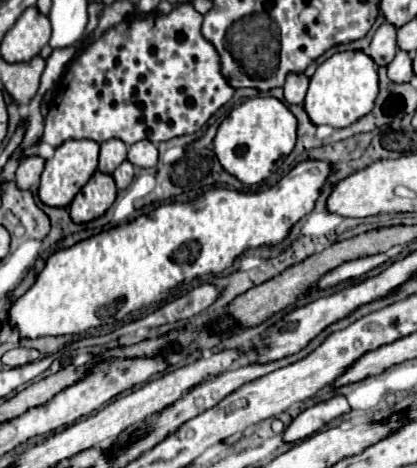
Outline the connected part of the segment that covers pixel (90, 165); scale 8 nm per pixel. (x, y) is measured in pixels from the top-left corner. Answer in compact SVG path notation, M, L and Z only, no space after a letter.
M67 140L59 148L55 148L53 158L45 162L45 170L41 174L41 186L39 186L41 202L55 208L67 208L75 198L75 194L87 184L87 180L97 170L97 156L99 156L99 144L93 140Z

